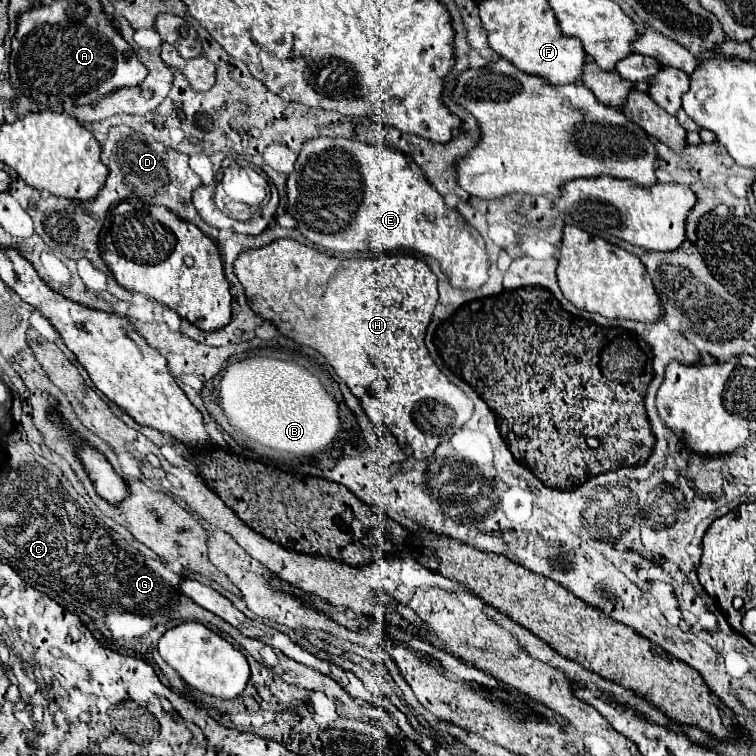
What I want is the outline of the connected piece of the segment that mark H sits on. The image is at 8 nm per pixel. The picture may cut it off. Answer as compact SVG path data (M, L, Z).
M283 238L241 252L233 272L245 288L251 310L271 320L283 336L321 352L361 400L367 416L373 422L385 424L407 456L417 460L429 458L447 436L453 436L471 418L473 400L435 366L423 342L437 304L437 276L423 260L387 253L374 258L335 258L297 240Z

